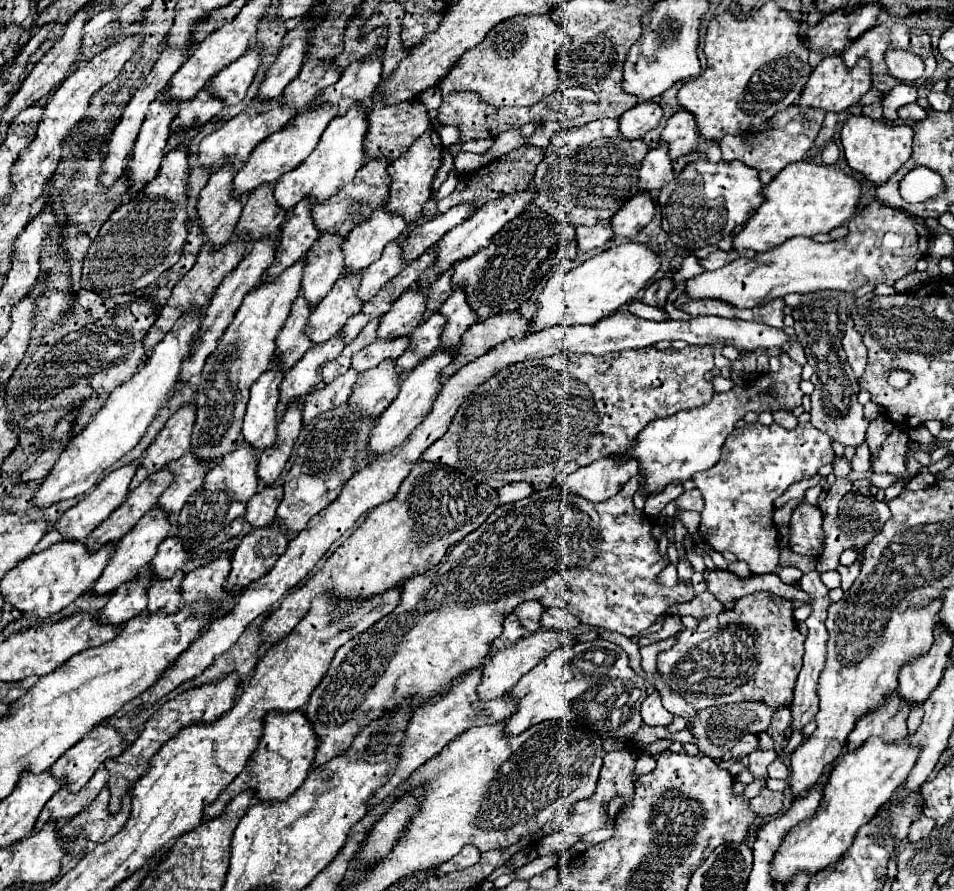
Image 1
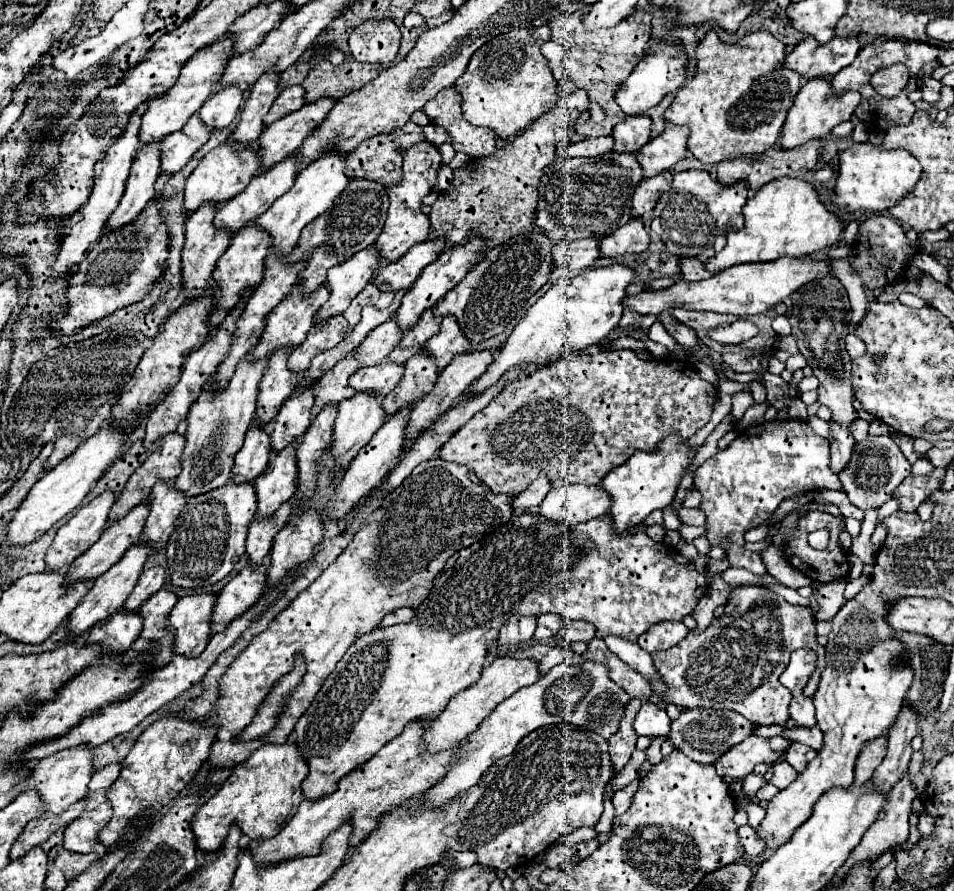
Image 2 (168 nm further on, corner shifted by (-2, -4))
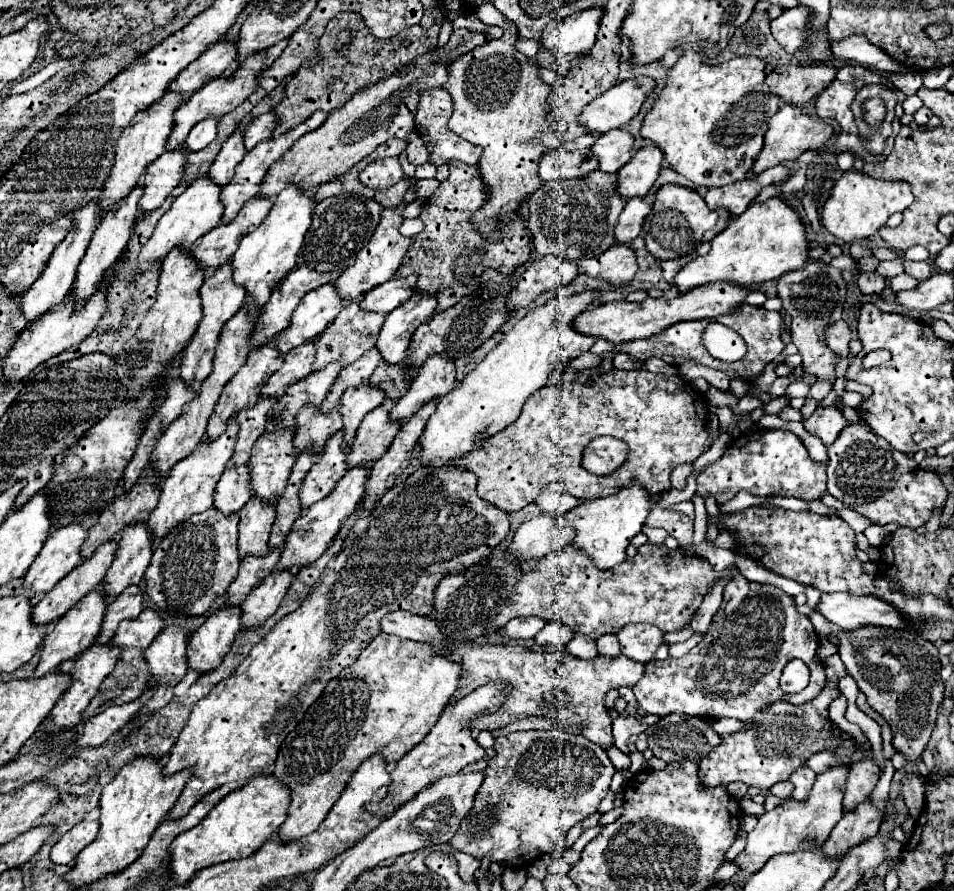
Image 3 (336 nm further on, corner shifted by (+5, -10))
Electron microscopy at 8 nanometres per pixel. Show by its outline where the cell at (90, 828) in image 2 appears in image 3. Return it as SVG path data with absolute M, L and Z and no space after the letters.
M82 820L78 822L72 830L68 830L52 848L52 862L54 864L70 864L80 850L84 850L88 844L92 844L92 840L96 840L98 834L98 822L88 822Z

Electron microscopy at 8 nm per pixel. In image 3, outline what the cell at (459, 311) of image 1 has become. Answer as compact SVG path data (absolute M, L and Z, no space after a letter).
M430 356L424 366L420 368L420 374L416 380L412 380L408 392L394 404L392 408L392 420L406 420L408 416L414 416L428 400L440 398L456 388L456 368L454 362L436 356Z

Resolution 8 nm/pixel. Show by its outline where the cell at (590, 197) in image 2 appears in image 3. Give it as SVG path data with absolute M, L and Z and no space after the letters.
M594 170L592 176L586 176L582 180L562 180L562 182L546 182L530 200L530 218L528 228L532 232L532 244L534 250L540 256L564 256L572 262L584 258L584 256L600 256L600 252L606 252L614 244L614 226L618 222L618 216L624 208L624 198L616 192L616 174L606 174L600 170Z

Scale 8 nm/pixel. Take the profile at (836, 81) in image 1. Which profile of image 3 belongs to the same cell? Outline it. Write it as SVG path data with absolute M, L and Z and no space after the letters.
M784 104L784 106L772 116L772 120L768 120L768 132L764 134L764 152L760 152L760 156L756 158L756 164L752 164L752 174L760 174L760 172L764 172L766 168L772 168L772 166L782 164L782 162L798 160L798 156L800 156L802 152L822 148L832 136L834 136L834 130L832 130L830 124L826 124L826 122L820 120L818 116L808 116L808 114L804 114L798 106Z

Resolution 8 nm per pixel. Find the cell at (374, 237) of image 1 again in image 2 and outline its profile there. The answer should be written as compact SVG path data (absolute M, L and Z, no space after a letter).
M367 248L367 250L361 250L359 254L353 254L353 258L349 258L347 262L331 268L327 276L331 298L319 308L315 322L341 314L351 304L351 300L365 288L365 284L373 280L379 266L381 266L379 254Z

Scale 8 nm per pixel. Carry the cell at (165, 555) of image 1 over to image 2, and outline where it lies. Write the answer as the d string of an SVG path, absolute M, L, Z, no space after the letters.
M153 566L149 570L143 570L135 590L125 602L125 610L137 610L141 602L145 602L155 592L159 592L163 584L165 584L165 566Z

